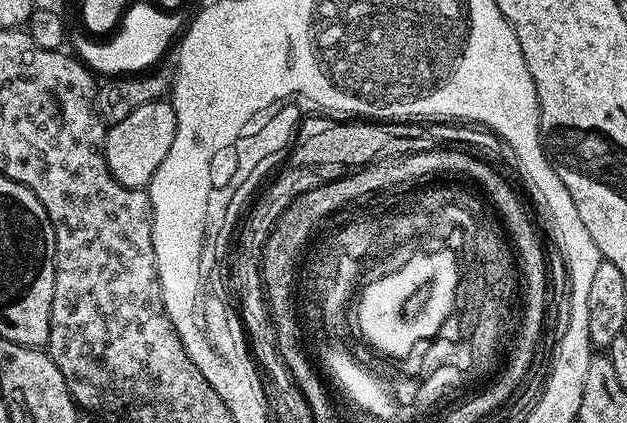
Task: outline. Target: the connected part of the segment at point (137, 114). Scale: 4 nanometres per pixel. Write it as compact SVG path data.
M169 99L153 100L144 102L144 106L136 106L136 110L128 114L128 118L111 124L106 129L106 162L112 178L116 178L116 182L129 188L145 189L150 183L152 174L156 174L160 162L164 162L165 156L168 155L172 138L176 138L176 110Z

